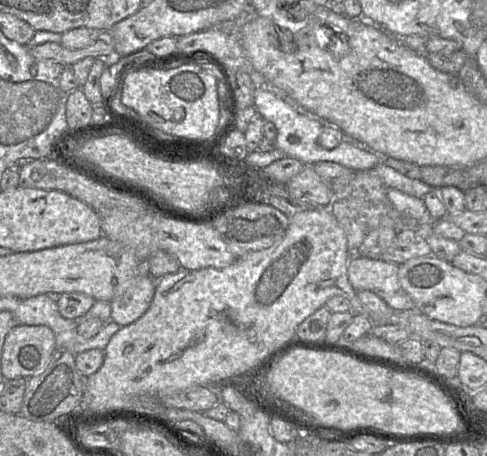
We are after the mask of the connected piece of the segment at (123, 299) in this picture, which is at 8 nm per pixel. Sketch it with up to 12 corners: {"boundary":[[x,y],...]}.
{"boundary":[[138,274],[122,283],[111,302],[120,326],[150,307],[156,281]]}

